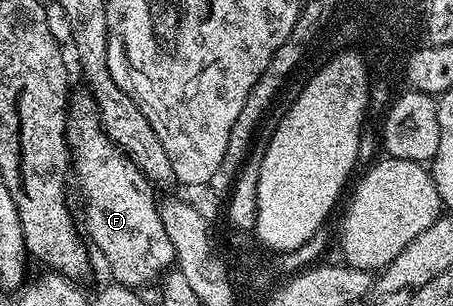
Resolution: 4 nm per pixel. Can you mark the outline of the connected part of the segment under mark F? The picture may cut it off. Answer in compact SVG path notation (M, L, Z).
M81 91L81 93L73 92L71 94L70 100L67 105L67 141L69 148L72 150L72 157L74 160L74 169L76 165L76 177L80 180L80 189L84 192L84 219L88 223L88 233L87 236L90 238L92 236L91 244L94 246L96 244L96 249L98 252L104 256L104 261L108 264L108 269L112 272L111 280L117 285L126 285L129 287L141 287L140 285L148 285L152 280L159 278L161 274L165 272L175 262L176 252L174 251L174 243L170 243L170 235L166 235L166 227L162 223L160 218L160 206L158 204L158 197L152 194L154 191L154 185L144 177L142 171L139 170L138 166L132 161L131 158L117 146L110 138L104 133L104 129L100 124L100 110L98 109L98 103L87 91Z

